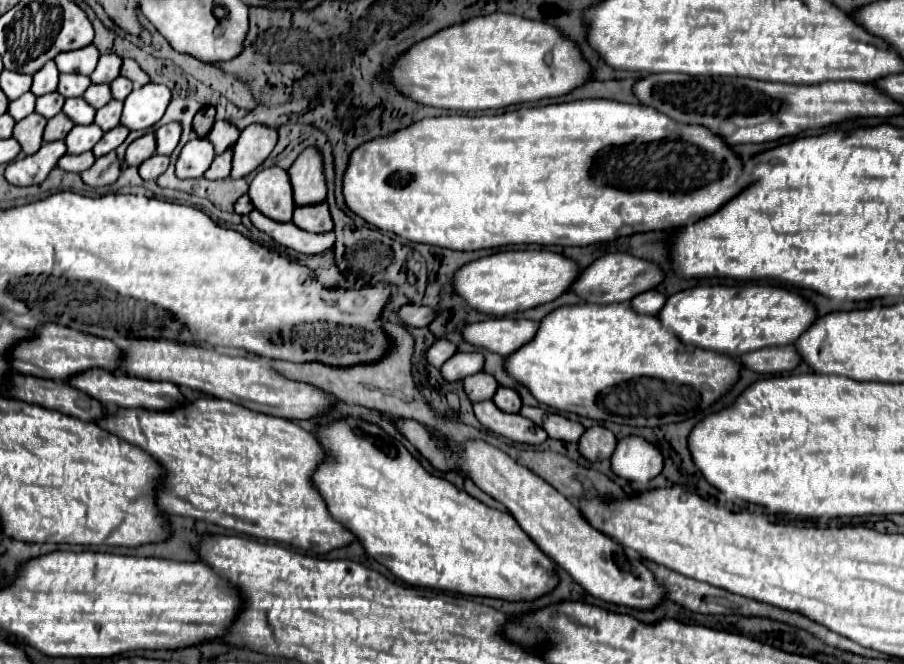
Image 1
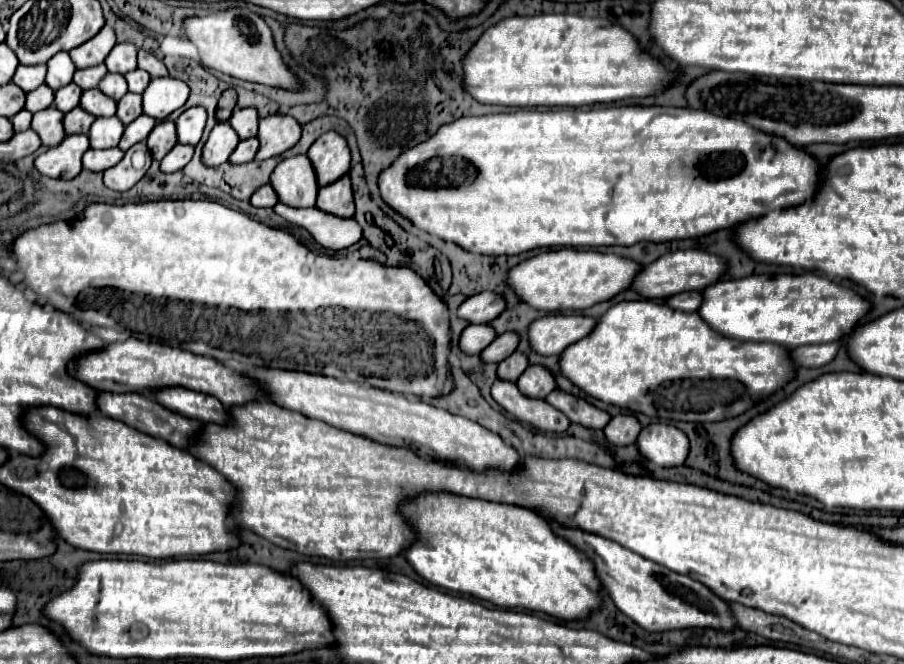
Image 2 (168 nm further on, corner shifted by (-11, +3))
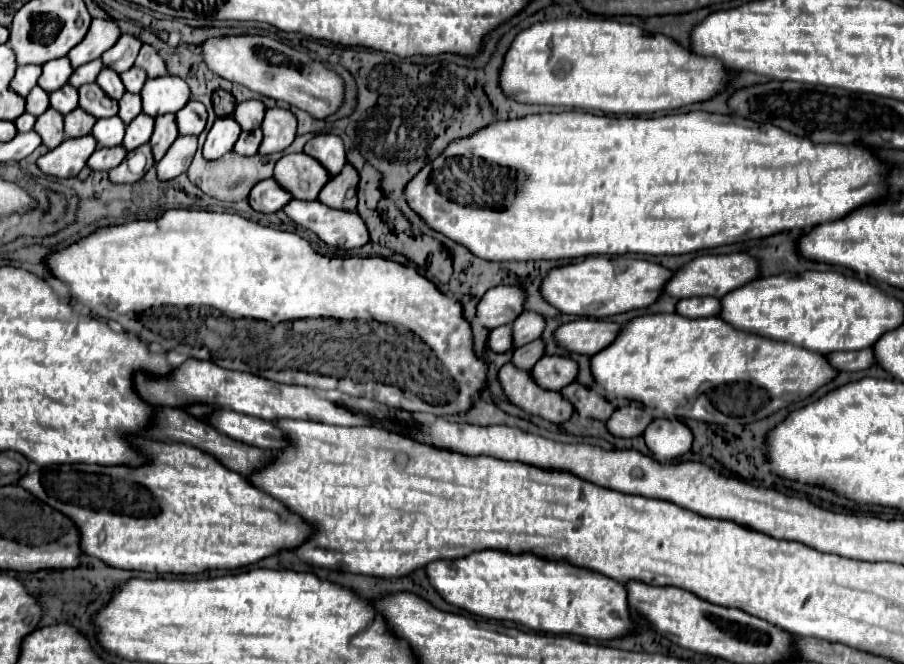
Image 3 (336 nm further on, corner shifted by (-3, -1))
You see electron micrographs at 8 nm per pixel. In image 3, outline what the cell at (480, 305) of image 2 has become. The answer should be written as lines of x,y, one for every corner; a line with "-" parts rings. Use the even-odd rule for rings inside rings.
495,286
481,298
477,306
477,322
489,330
511,324
523,314
523,302
525,298
519,286

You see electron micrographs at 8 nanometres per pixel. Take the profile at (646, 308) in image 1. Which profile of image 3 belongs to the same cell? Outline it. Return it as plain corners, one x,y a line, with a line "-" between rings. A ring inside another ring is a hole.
685,298
677,304
677,314
687,318
705,318
719,314
719,298

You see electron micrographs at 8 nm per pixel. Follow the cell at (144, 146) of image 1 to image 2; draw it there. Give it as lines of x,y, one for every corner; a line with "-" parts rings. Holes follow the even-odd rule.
165,120
159,122
151,134
147,136
147,148
155,160
161,160
173,146
177,144
177,134
175,134
175,124

